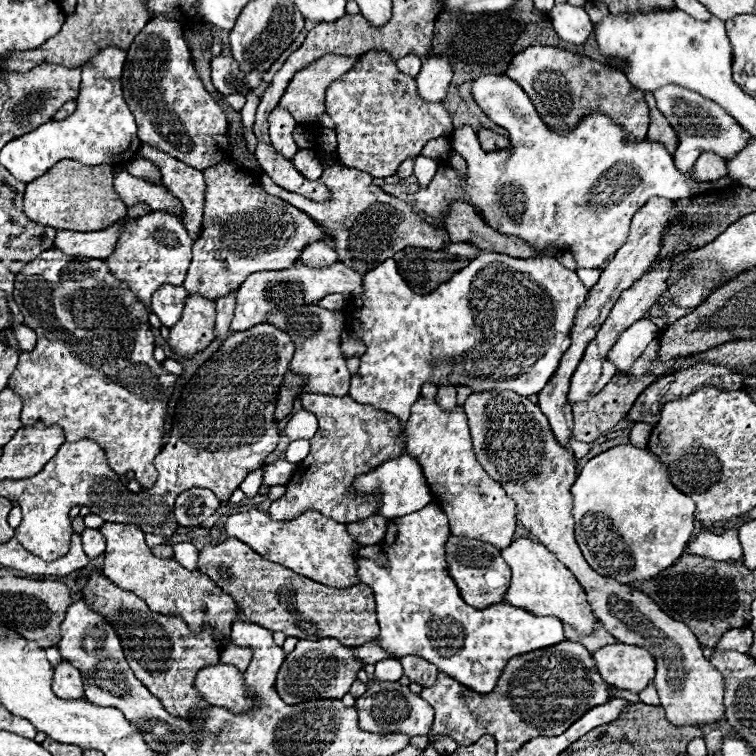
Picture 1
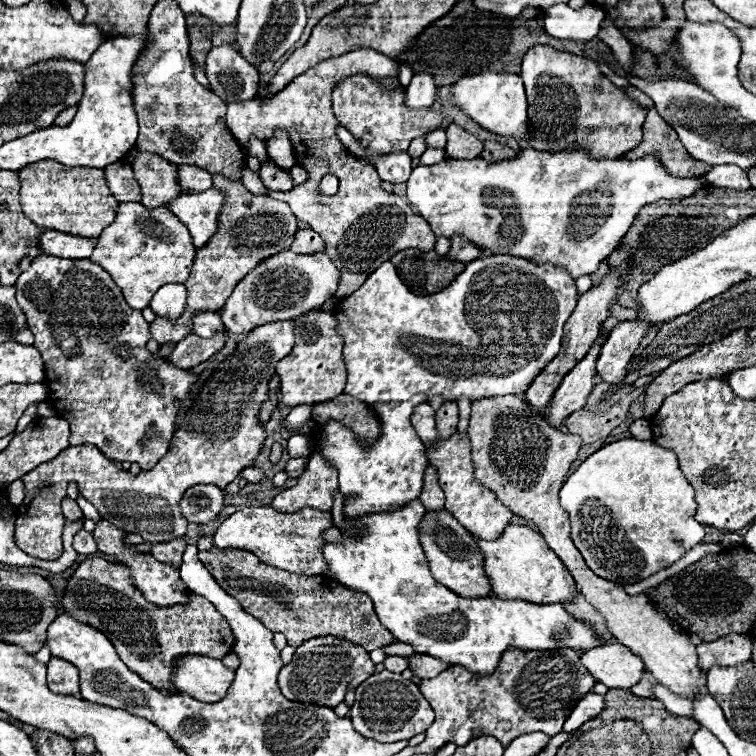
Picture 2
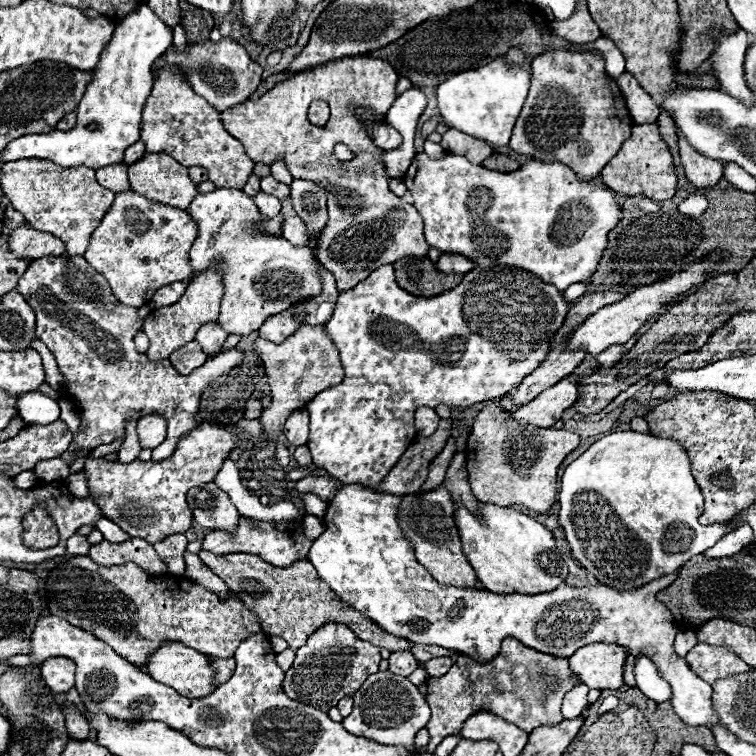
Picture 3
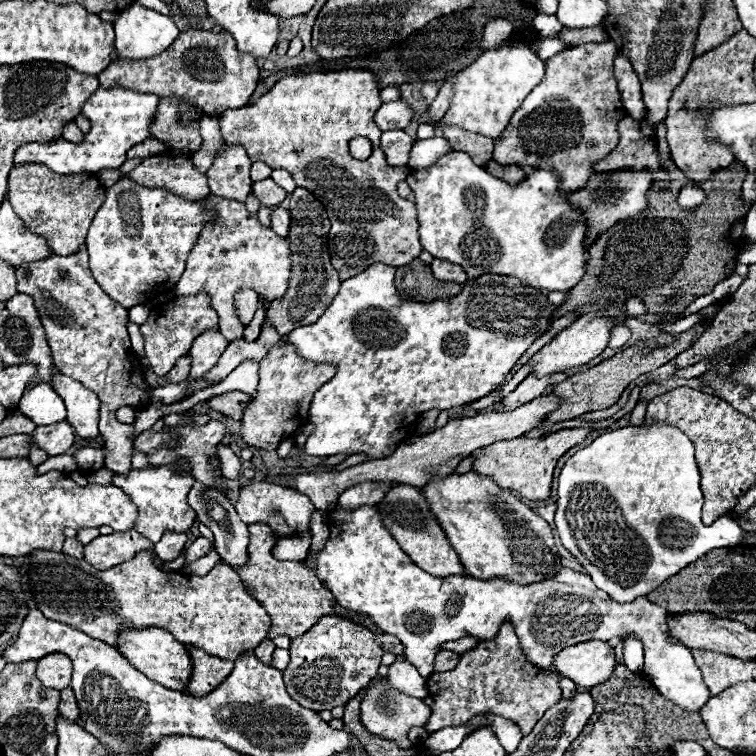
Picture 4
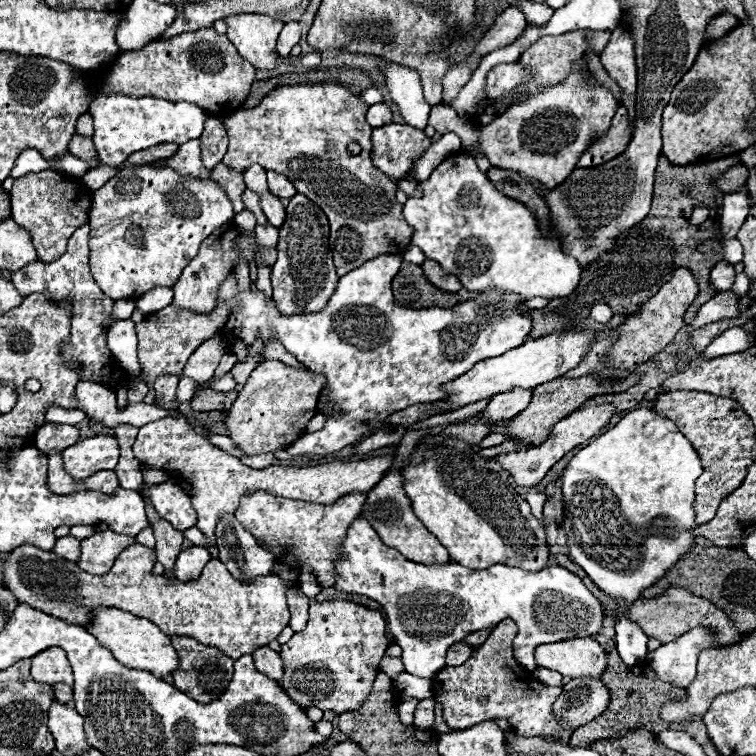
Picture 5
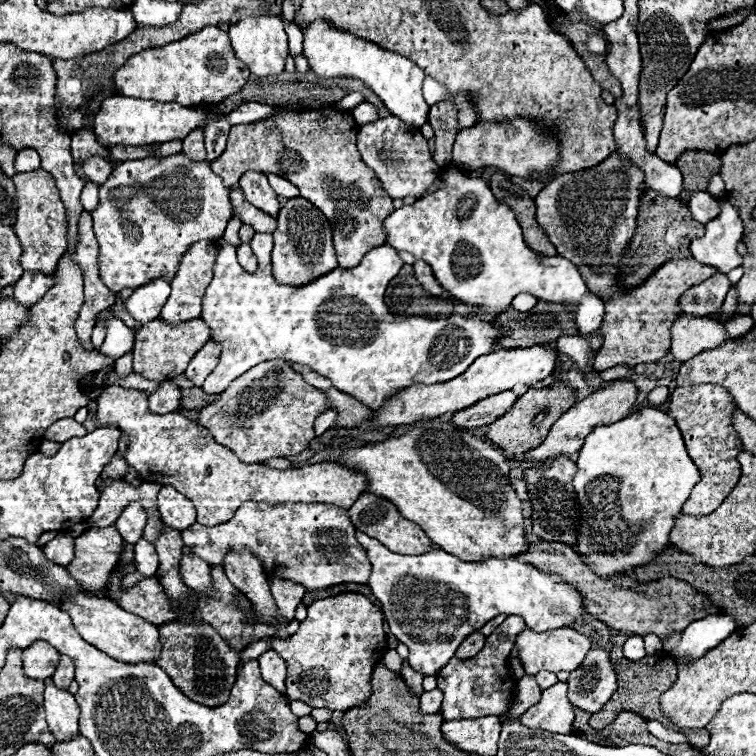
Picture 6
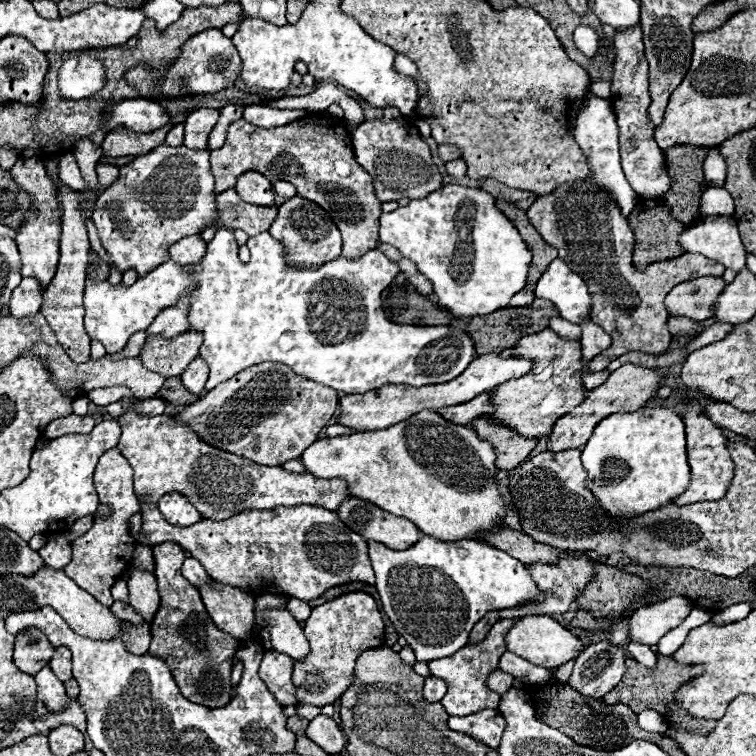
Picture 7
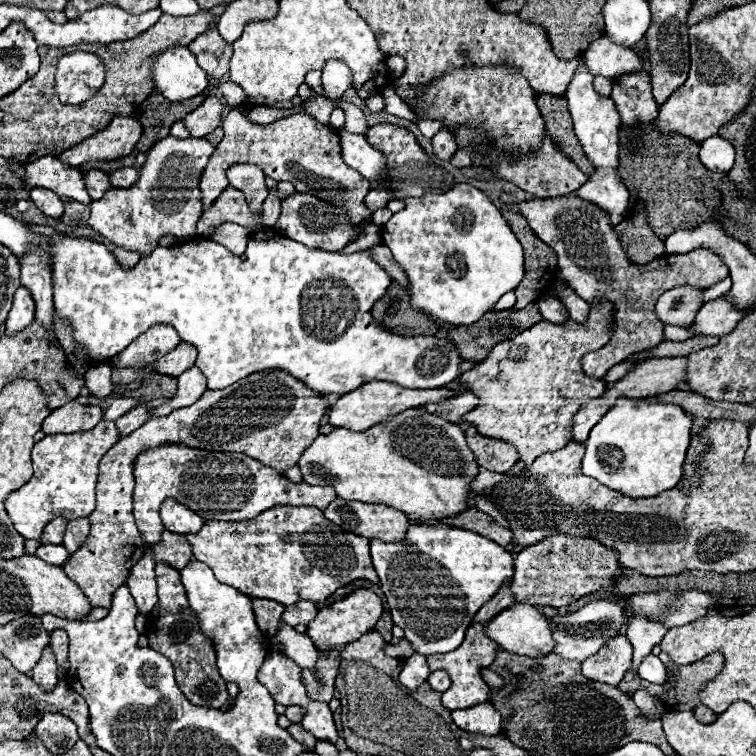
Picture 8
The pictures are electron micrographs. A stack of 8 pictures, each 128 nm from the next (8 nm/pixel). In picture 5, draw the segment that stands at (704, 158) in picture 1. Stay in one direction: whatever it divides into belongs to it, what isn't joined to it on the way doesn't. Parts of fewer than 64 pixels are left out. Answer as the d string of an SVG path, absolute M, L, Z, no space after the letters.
M620 106L610 130L606 132L606 138L596 140L578 160L580 168L594 168L600 166L616 156L620 156L620 152L624 152L624 148L628 148L630 138L634 132L634 124L628 122L628 112Z

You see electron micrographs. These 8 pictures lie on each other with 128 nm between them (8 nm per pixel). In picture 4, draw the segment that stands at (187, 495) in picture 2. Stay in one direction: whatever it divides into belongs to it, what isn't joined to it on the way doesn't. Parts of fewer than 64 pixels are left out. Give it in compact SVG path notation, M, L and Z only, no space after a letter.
M194 482L192 490L188 494L188 504L196 512L198 522L208 524L208 528L212 530L216 552L220 554L220 558L230 566L242 566L246 562L246 558L248 558L248 528L240 520L240 516L236 514L234 504L230 504L230 500L222 492L214 490L214 488L210 488L210 486L202 484L202 482Z

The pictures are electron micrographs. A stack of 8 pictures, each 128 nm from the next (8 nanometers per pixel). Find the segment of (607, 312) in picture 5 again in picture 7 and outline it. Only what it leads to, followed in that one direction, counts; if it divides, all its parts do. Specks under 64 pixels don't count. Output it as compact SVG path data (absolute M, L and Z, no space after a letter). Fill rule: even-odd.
M446 184L446 186L442 186L440 190L428 194L426 198L422 198L422 200L410 200L408 206L396 208L396 210L390 212L390 214L382 214L382 216L380 216L380 240L386 242L386 244L396 246L396 248L404 254L404 258L410 258L410 260L418 266L418 270L420 270L424 276L428 276L428 280L434 284L434 296L438 298L438 304L440 304L444 310L452 312L454 316L468 316L468 318L472 318L472 316L486 316L488 312L496 312L496 310L500 310L500 308L506 308L506 306L510 304L512 296L526 286L526 276L528 276L528 268L530 268L530 262L532 262L532 256L530 256L530 252L528 252L528 248L526 248L520 232L518 232L518 230L514 228L514 224L496 208L494 198L492 198L486 190L482 190L482 188L470 188L470 186L460 186L460 184ZM559 258L554 259L535 287L535 297L554 302L564 320L582 324L590 320L590 294L584 280Z

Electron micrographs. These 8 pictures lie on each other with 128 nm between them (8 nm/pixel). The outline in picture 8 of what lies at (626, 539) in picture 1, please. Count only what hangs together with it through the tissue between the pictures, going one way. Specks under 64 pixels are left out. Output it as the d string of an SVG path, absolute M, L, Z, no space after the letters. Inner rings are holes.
M620 398L590 430L582 472L628 498L652 498L672 490L682 478L690 444L692 418L676 404L648 404L648 400ZM648 654L648 656L640 662L638 674L640 674L642 680L648 680L648 682L652 682L652 684L664 684L664 680L666 680L666 668L664 668L664 664L660 662L660 658L654 656L654 654Z

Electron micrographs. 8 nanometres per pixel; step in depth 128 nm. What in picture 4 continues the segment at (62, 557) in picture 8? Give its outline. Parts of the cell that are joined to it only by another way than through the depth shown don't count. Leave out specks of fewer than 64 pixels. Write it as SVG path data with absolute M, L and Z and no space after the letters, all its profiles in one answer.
M66 538L62 552L64 552L64 554L68 554L68 556L72 556L72 558L82 558L84 546L82 546L76 538Z

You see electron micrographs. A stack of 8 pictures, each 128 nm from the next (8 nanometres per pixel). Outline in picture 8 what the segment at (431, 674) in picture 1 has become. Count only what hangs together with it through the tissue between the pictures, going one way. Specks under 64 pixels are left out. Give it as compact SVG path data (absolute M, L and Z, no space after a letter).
M510 586L508 588L502 588L488 604L484 604L484 608L480 608L476 612L476 616L472 618L474 624L484 624L488 620L492 620L494 616L498 616L504 608L510 608L514 604L514 596L510 592Z

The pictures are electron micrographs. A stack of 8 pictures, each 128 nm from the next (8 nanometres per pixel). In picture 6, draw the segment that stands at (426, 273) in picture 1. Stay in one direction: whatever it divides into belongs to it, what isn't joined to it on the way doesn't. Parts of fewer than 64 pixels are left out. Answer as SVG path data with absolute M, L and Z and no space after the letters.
M404 264L400 274L388 284L384 300L394 314L402 316L450 316L454 312L452 300L424 292L410 264Z

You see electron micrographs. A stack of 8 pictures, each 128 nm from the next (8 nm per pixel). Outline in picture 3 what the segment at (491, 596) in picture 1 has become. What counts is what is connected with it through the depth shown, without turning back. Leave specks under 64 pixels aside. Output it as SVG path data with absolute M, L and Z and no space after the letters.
M442 484L440 488L424 494L408 494L402 500L400 512L398 512L398 522L408 540L414 546L416 558L426 570L438 580L440 584L446 586L458 586L458 588L476 588L476 572L468 558L464 556L460 534L454 522L454 504L448 496L446 486Z

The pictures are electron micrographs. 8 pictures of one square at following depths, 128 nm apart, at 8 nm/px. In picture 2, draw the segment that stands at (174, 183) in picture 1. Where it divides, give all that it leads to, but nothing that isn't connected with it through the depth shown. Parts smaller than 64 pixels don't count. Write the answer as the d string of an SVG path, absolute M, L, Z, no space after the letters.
M188 168L190 176L178 176L178 184L180 190L184 194L188 192L204 192L208 188L212 188L212 176L202 176L202 170L198 168Z

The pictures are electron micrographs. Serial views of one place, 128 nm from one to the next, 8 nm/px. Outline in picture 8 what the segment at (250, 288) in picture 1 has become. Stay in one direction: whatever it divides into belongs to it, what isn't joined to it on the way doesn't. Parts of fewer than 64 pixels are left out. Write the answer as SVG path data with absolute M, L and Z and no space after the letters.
M154 324L120 352L116 368L144 368L180 344L178 332L170 324Z

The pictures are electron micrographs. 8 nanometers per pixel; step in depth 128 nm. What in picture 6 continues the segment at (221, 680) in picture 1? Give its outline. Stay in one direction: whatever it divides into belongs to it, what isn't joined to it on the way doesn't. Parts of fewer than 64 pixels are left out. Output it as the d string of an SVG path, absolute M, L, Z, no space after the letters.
M74 594L72 598L64 600L60 604L60 610L68 612L72 618L74 628L80 632L80 636L106 652L108 656L128 662L128 664L154 664L160 658L162 644L158 640L158 626L142 620L136 614L130 614L122 610L118 604L106 598L88 596L88 594Z

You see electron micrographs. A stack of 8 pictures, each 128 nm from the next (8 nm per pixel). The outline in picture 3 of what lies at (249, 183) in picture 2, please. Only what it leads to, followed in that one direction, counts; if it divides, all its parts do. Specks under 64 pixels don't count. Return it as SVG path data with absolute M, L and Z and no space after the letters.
M258 192L254 196L254 202L256 202L262 216L272 218L272 216L280 214L280 200L276 200L276 196L268 196L266 192Z

